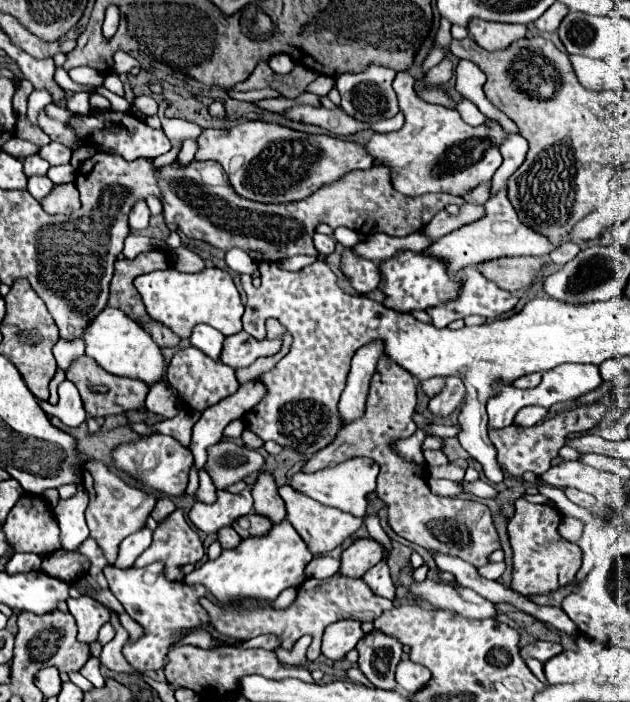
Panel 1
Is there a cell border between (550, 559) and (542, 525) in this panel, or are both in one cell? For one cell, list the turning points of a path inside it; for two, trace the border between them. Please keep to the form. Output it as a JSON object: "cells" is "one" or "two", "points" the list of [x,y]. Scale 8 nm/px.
{"cells":"one","points":[[539,530]]}

